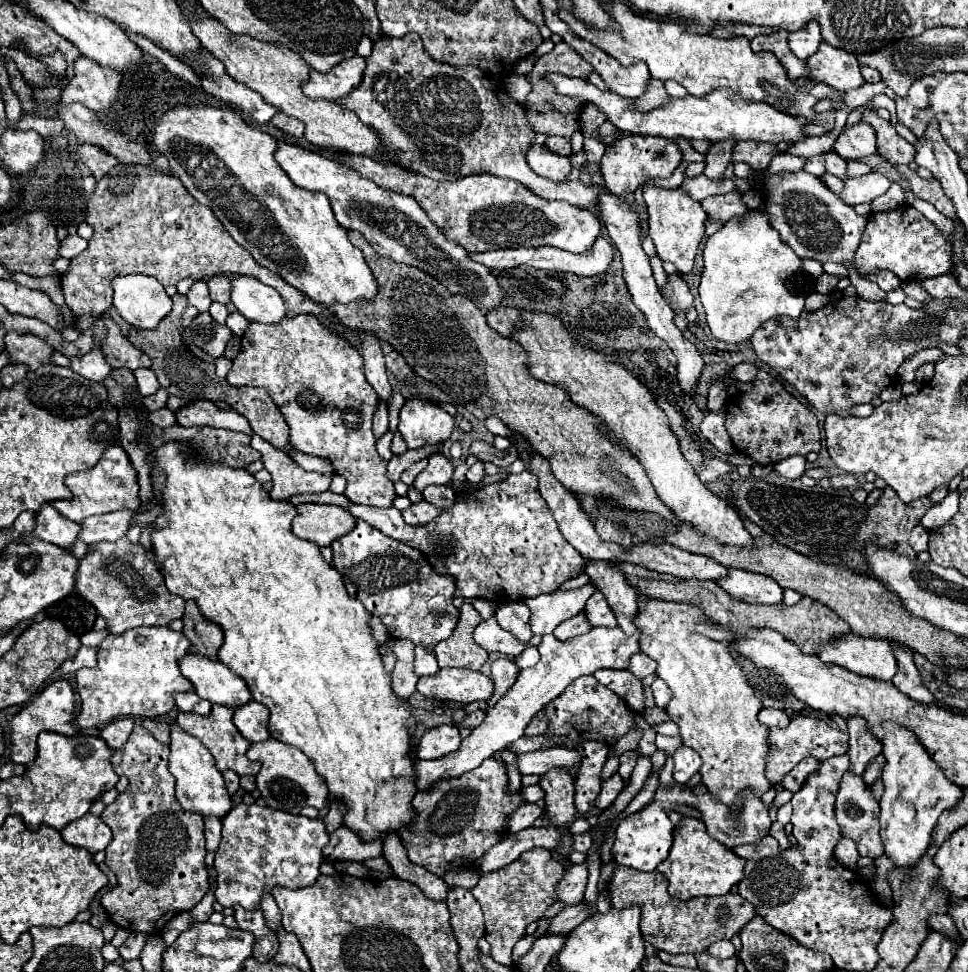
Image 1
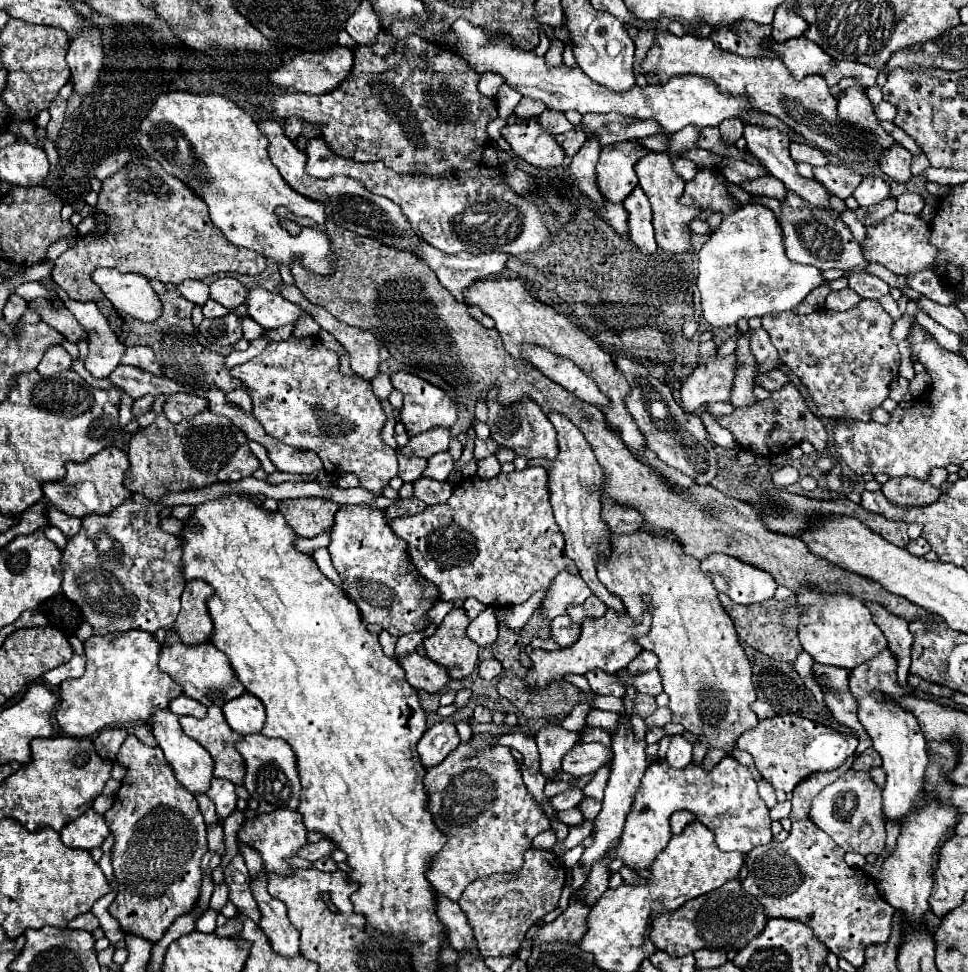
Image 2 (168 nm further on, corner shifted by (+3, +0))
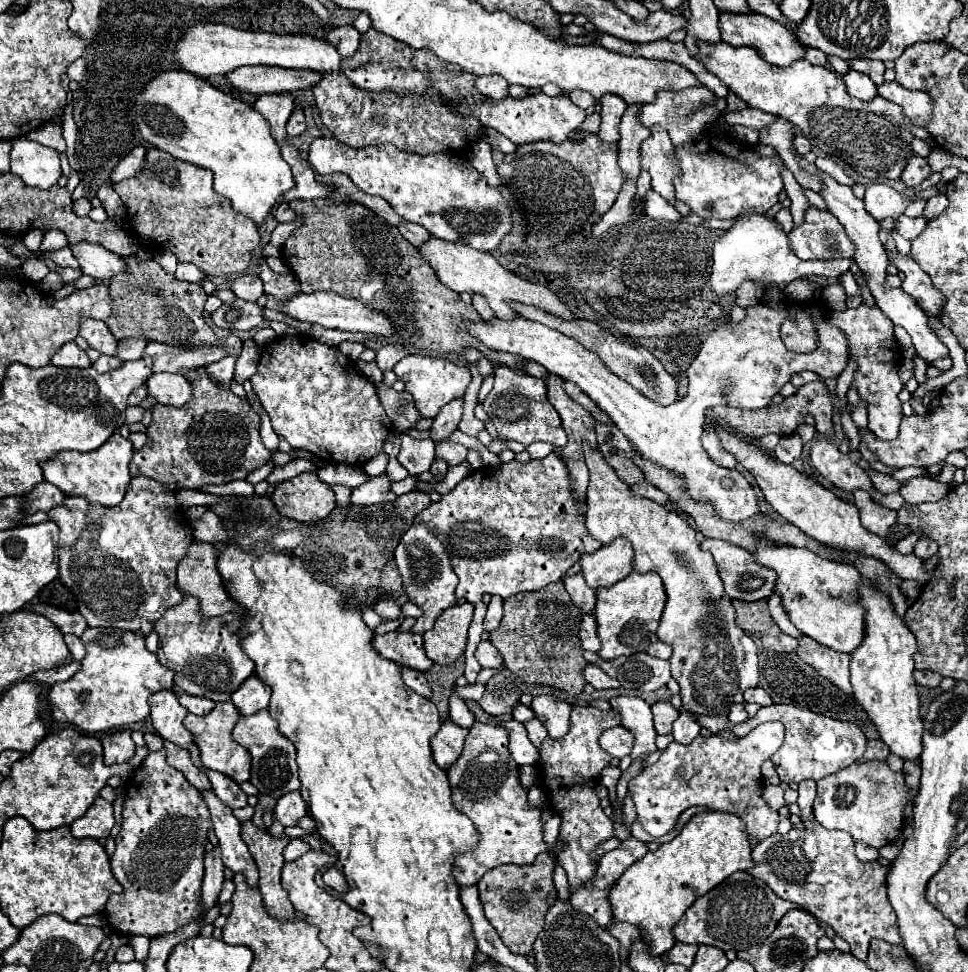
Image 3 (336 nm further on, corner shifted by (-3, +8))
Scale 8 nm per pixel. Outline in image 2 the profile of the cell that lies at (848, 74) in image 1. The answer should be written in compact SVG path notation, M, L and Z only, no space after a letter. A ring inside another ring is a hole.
M799 37L799 39L789 39L787 43L769 43L773 47L773 53L779 55L783 65L791 71L791 75L801 81L807 75L823 75L825 71L833 69L835 61L829 59L827 53L821 51L815 43Z

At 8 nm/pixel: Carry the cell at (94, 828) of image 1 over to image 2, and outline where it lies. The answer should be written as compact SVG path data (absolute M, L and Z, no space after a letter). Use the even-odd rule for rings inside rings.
M89 809L79 819L71 821L67 827L63 827L61 841L67 847L89 851L93 847L101 847L101 843L105 841L107 835L109 835L109 827L107 827L103 815Z

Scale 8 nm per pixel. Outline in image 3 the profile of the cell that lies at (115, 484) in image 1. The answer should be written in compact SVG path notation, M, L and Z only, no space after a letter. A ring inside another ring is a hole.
M113 433L109 441L105 441L99 449L91 453L79 453L79 451L63 451L51 461L43 461L41 469L45 475L45 481L57 485L65 495L69 497L85 497L89 503L99 505L119 505L123 501L123 495L129 487L131 475L129 475L129 461L133 457L133 445L129 439L121 437L119 433Z

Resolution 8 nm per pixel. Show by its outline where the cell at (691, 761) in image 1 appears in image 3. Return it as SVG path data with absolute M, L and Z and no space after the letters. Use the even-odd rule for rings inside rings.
M681 709L679 719L673 723L673 737L675 737L675 741L681 743L681 745L689 745L699 735L699 731L701 731L701 727L695 721L695 717L689 711Z

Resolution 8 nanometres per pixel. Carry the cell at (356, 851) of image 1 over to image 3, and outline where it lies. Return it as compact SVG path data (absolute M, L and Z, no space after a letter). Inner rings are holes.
M291 839L283 851L283 857L285 857L285 861L293 861L307 851L309 851L309 843L305 839Z

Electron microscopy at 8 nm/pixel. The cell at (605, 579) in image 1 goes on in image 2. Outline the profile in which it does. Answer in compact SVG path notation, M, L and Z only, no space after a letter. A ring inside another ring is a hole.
M551 411L549 421L553 423L557 431L557 441L559 441L559 455L555 461L547 463L543 459L535 459L533 463L547 467L549 473L549 491L551 491L551 507L555 513L555 521L561 527L561 533L565 535L565 551L567 555L575 561L579 575L583 581L589 585L589 589L599 597L607 607L615 609L617 613L623 613L623 603L615 599L607 587L597 579L595 563L599 557L607 557L609 551L609 527L601 521L601 497L599 497L599 487L603 483L603 469L599 467L591 445L585 441L583 433L579 427L567 419L567 415Z

